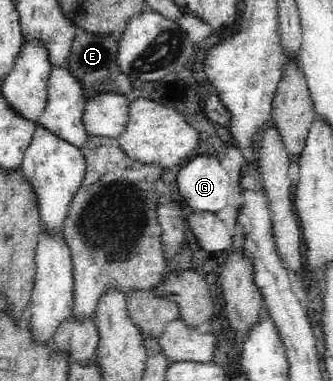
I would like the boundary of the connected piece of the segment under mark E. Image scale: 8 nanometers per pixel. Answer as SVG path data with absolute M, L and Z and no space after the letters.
M78 30L75 34L71 53L67 58L68 67L84 82L86 98L90 99L100 92L116 91L128 94L132 91L131 77L119 66L119 37L120 35L115 36L113 33L106 35L86 30Z

